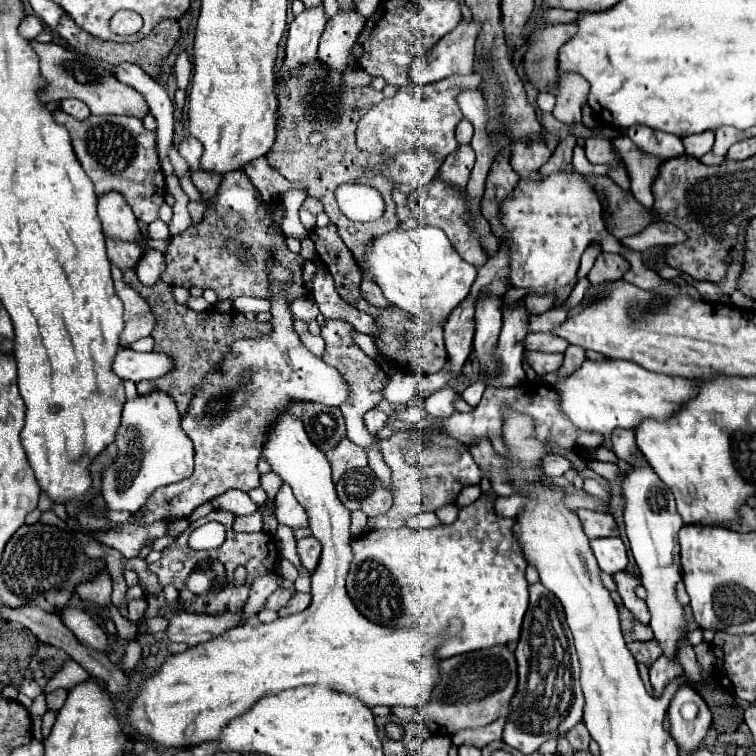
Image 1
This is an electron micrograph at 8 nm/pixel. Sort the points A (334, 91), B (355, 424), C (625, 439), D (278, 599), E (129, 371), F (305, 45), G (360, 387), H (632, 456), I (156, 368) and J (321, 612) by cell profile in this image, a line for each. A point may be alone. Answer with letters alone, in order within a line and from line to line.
A
B G
C H
D
E I
F
J

